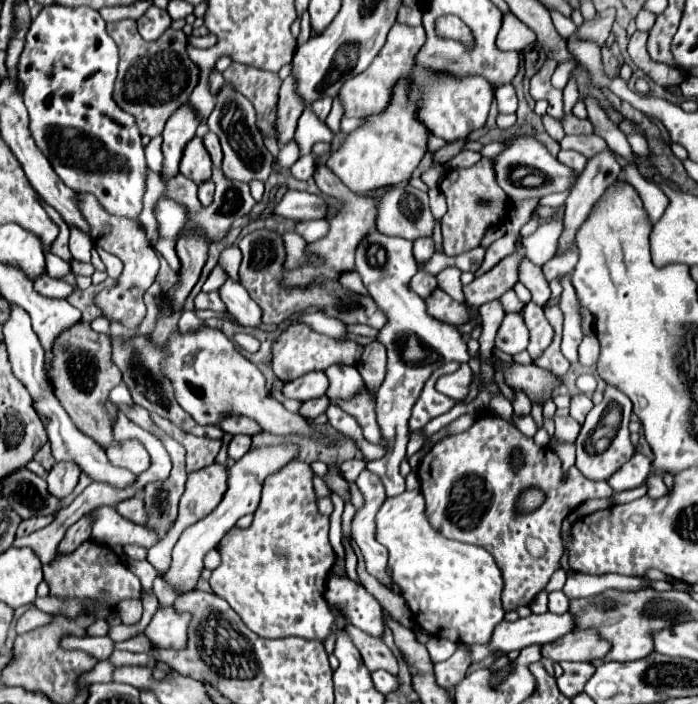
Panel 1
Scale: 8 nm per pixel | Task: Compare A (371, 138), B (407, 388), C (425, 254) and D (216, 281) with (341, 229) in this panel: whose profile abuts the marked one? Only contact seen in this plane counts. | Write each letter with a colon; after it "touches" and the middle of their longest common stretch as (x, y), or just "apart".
A: touches (346, 185)
B: touches (358, 246)
C: apart
D: apart

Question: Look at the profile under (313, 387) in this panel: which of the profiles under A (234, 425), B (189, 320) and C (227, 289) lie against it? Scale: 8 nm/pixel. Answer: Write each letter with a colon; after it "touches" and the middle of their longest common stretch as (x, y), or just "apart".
A: apart
B: apart
C: apart

